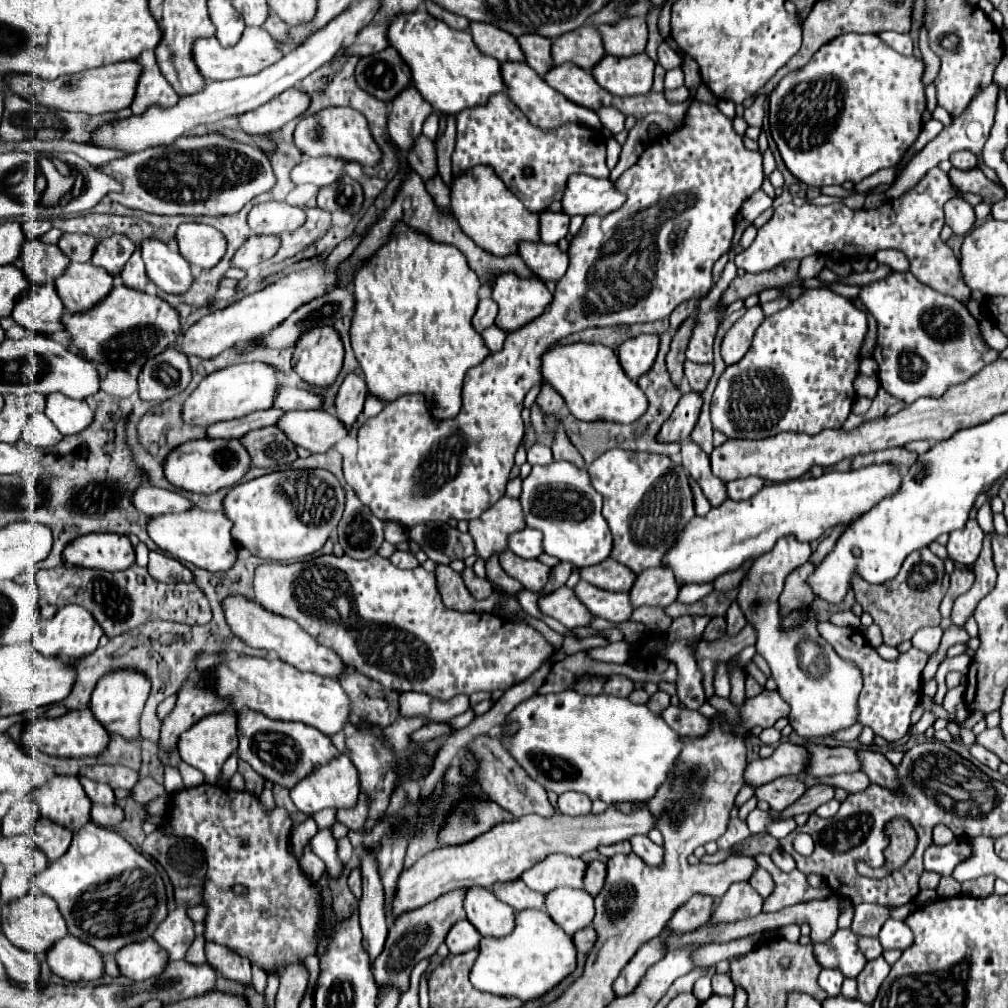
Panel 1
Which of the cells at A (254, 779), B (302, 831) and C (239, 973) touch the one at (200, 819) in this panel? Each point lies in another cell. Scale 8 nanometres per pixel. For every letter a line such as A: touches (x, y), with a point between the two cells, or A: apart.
A: touches (251, 793)
B: touches (289, 845)
C: touches (230, 948)

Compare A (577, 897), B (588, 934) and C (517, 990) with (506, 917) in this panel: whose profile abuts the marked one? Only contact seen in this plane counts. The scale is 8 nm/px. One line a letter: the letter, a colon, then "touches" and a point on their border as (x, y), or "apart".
A: apart
B: apart
C: touches (503, 936)

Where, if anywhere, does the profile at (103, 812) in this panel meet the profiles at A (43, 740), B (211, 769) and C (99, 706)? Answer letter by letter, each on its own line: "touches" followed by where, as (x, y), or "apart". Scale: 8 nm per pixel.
A: apart
B: apart
C: apart

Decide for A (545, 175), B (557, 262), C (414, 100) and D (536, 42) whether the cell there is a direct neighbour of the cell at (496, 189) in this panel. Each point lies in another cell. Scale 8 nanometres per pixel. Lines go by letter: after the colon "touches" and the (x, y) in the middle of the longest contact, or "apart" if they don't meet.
A: touches (502, 182)
B: touches (524, 240)
C: apart
D: apart

